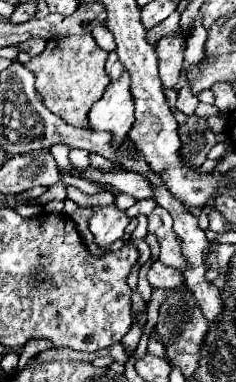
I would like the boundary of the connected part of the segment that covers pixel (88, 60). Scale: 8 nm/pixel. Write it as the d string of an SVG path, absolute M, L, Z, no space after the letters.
M70 35L50 39L40 55L34 55L26 67L36 75L36 91L42 95L46 107L60 115L68 125L86 129L86 115L90 107L104 95L110 79L104 71L106 51L102 51L92 35Z

